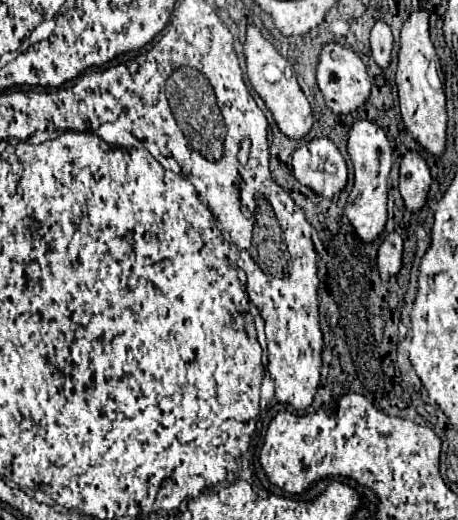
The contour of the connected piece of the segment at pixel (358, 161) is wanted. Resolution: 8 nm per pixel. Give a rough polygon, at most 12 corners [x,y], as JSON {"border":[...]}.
{"border":[[372,121],[348,135],[346,217],[366,243],[386,225],[392,147]]}

